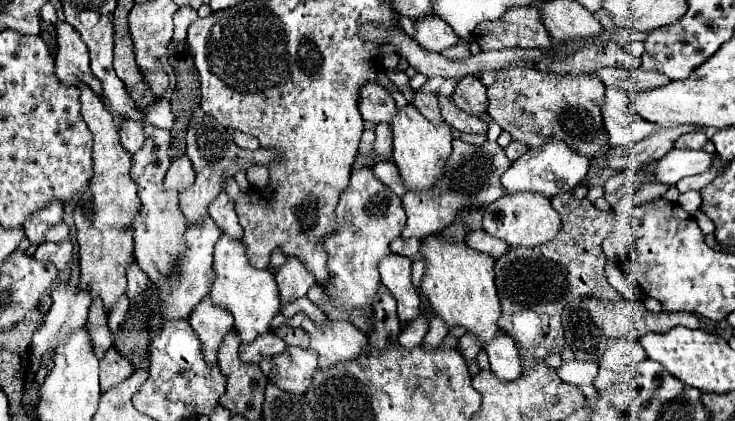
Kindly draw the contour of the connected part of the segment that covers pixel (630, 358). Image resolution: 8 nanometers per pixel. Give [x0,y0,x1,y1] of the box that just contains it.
[599,337,645,373]

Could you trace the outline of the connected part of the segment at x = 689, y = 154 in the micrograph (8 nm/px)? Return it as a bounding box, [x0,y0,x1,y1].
[655,149,715,185]

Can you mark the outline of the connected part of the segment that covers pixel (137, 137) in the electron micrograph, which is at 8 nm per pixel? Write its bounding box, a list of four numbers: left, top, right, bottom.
[119,119,145,155]

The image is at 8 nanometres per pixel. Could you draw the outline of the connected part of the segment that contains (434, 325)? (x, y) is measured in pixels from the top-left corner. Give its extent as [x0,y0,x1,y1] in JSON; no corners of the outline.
[423,315,449,347]

